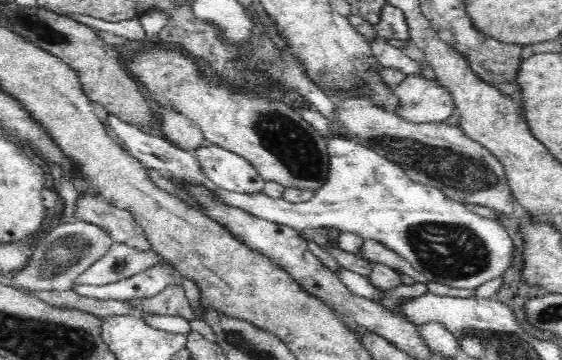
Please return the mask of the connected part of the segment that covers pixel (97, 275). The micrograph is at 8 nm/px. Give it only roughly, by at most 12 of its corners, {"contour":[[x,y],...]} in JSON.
{"contour":[[114,243],[75,284],[100,286],[156,264],[156,251]]}

